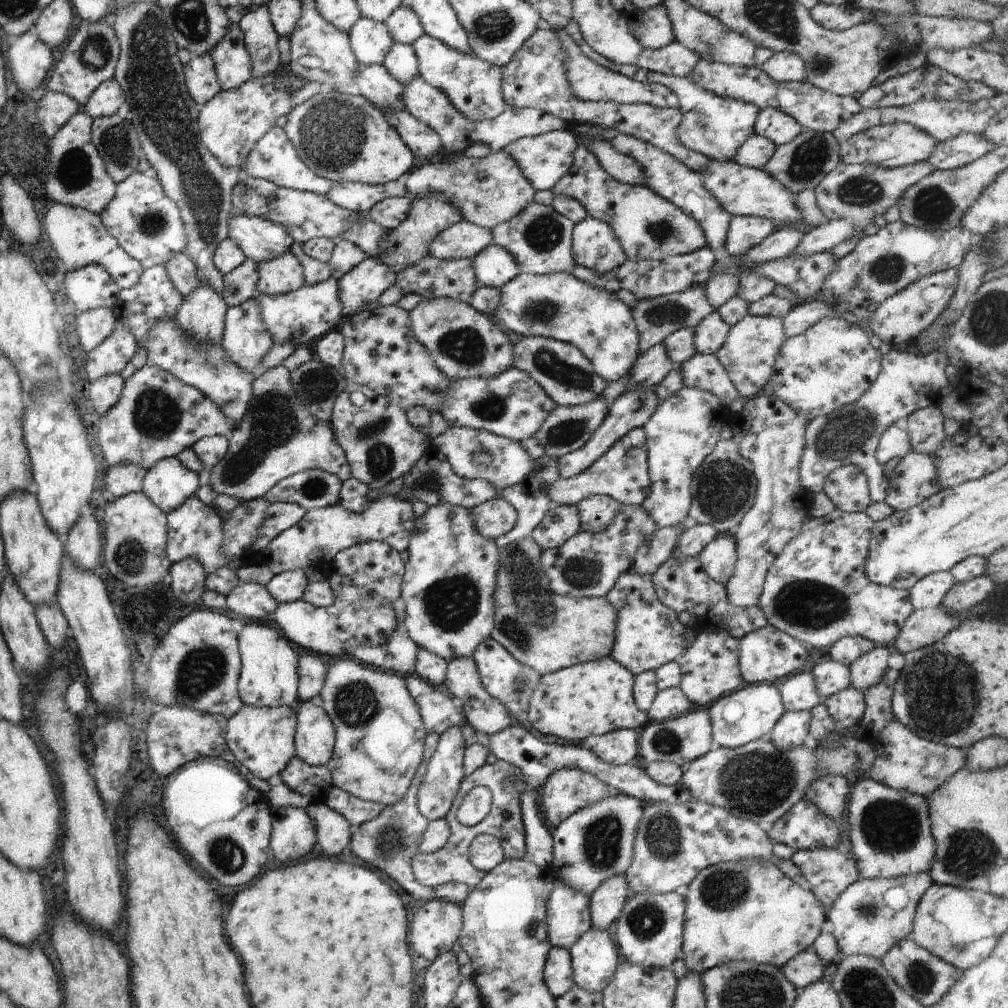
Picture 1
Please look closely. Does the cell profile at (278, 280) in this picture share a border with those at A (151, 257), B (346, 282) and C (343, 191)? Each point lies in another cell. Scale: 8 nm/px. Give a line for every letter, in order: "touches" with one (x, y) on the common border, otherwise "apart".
A: apart
B: apart
C: apart

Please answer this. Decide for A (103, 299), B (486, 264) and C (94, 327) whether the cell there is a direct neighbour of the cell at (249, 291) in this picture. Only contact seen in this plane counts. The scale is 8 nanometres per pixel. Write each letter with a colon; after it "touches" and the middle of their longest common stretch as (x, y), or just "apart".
A: apart
B: apart
C: apart

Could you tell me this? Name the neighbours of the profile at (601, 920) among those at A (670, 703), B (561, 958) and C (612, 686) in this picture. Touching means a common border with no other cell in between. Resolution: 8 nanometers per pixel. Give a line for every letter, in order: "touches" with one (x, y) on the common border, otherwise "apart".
A: apart
B: apart
C: apart

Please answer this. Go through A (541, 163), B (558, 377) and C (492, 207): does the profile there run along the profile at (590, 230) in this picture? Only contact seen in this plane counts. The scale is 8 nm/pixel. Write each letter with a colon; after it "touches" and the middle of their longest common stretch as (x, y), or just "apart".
A: apart
B: apart
C: apart

